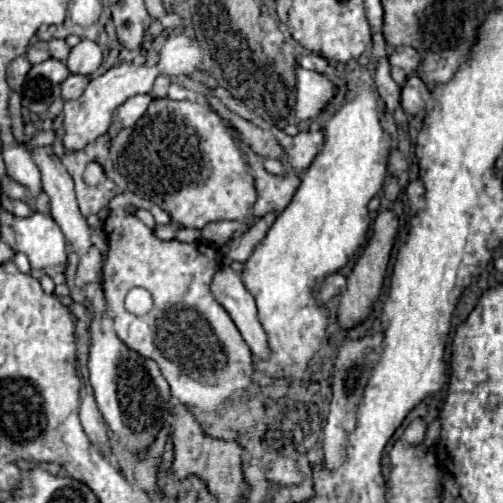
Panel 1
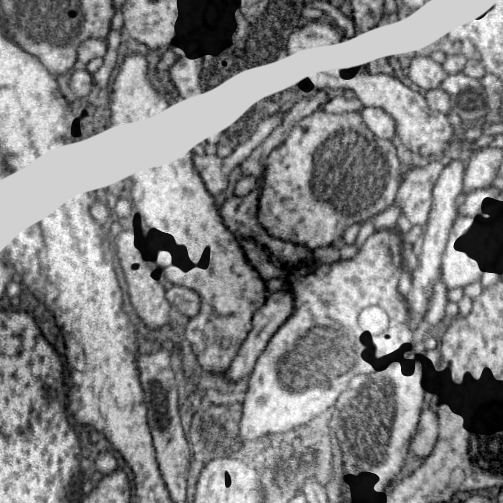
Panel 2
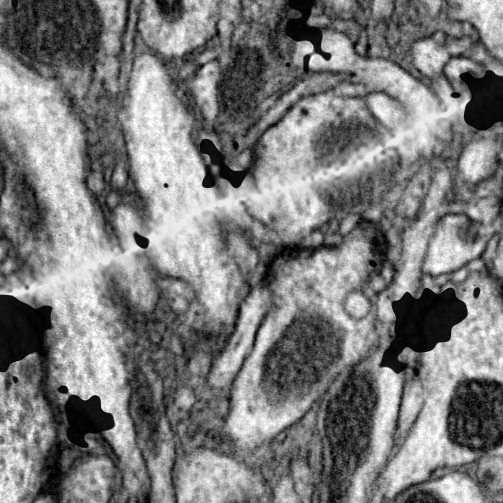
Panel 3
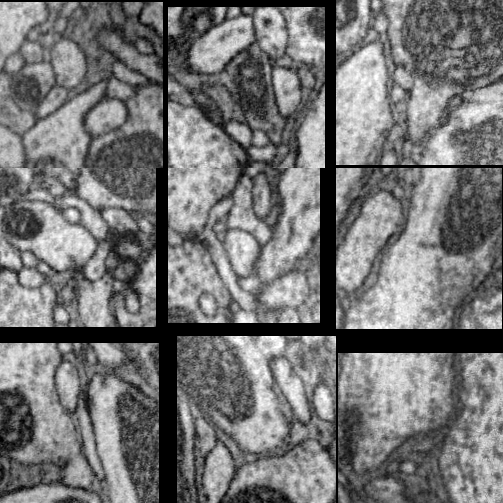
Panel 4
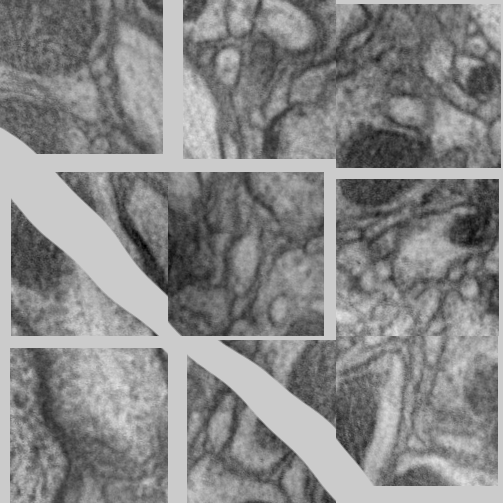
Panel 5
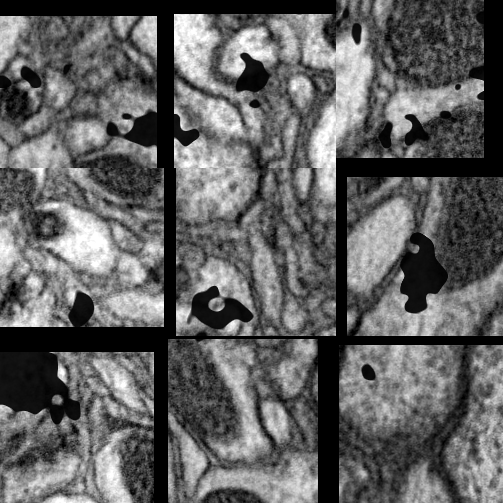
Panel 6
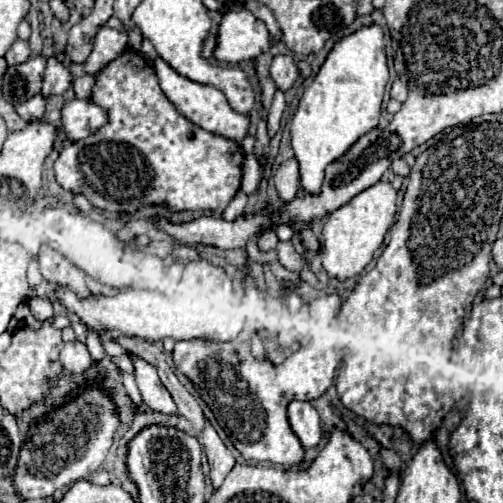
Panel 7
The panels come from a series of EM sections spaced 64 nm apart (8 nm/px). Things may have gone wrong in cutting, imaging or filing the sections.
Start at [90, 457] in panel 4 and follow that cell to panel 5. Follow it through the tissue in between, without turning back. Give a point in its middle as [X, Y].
[417, 363]

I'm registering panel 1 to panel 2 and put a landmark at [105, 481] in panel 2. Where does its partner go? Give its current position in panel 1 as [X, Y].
[410, 455]

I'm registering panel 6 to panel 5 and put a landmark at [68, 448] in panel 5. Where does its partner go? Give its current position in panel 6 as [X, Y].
[440, 440]

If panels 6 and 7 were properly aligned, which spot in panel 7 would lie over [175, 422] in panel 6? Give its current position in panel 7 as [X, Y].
[201, 421]

